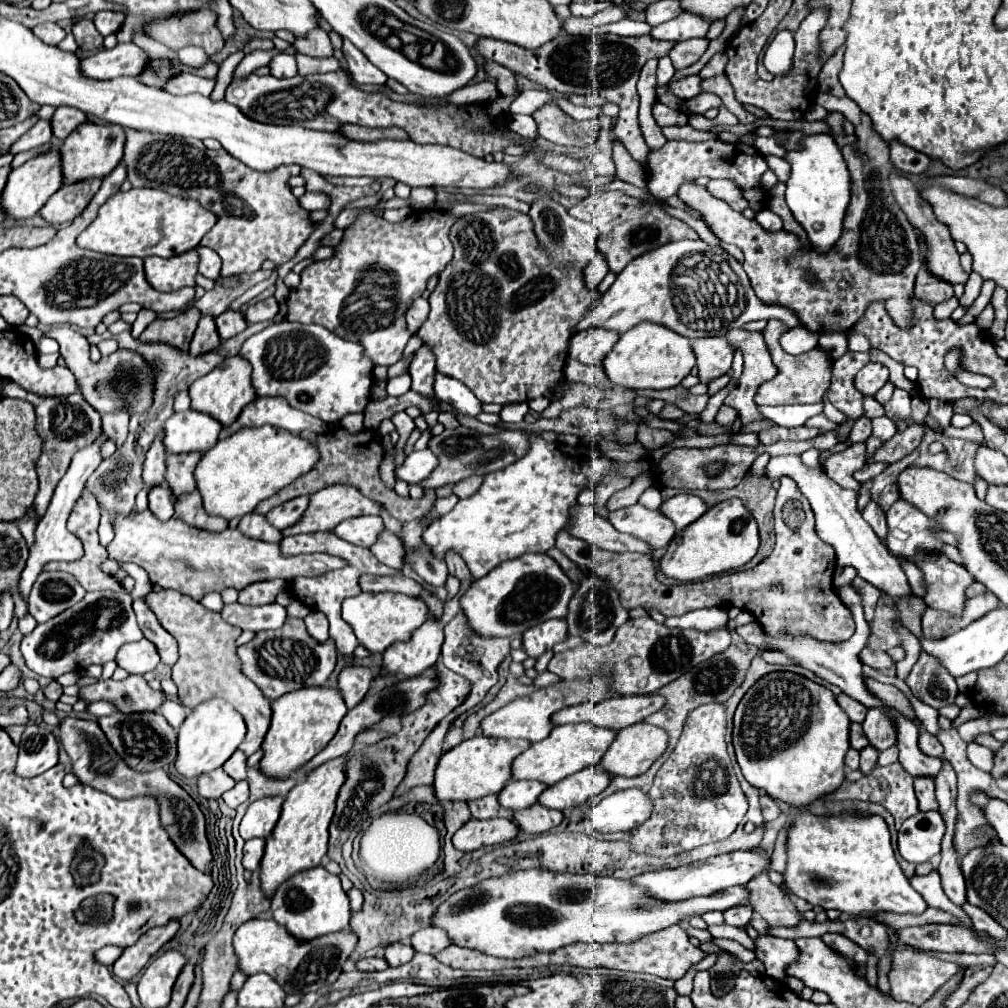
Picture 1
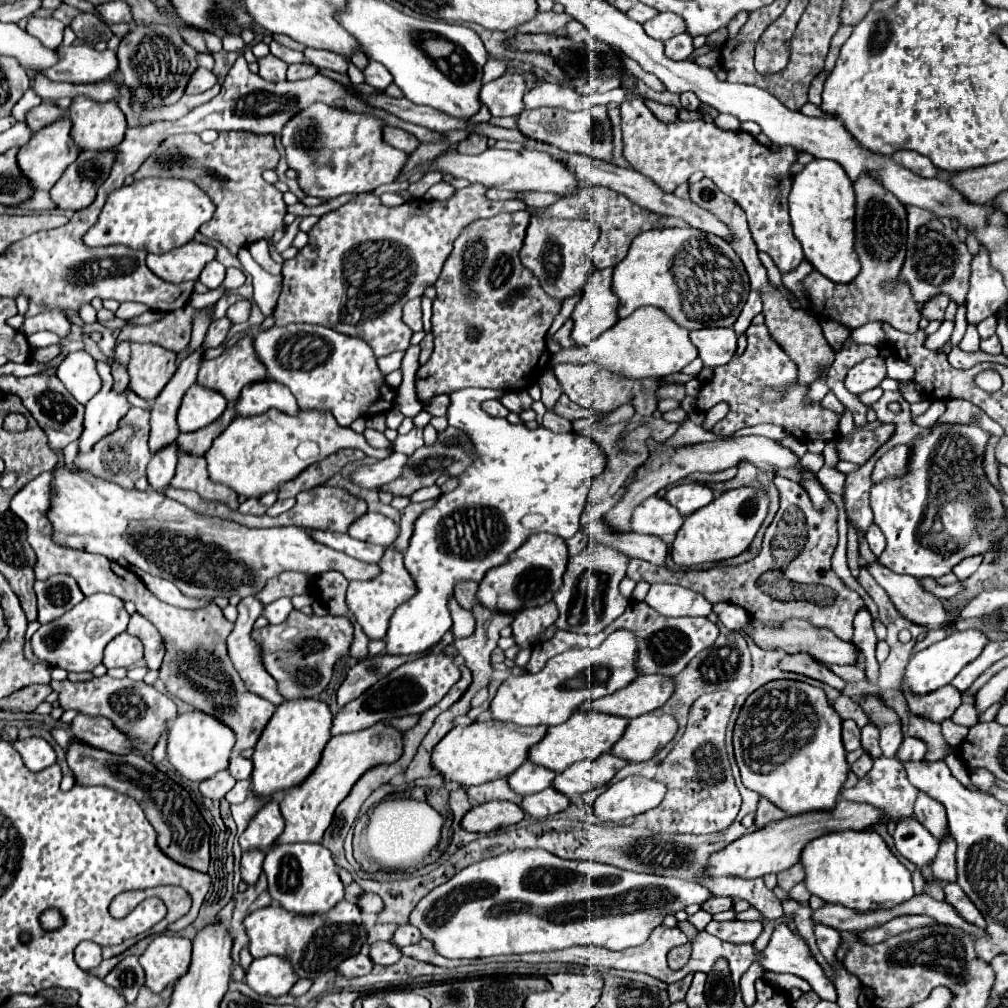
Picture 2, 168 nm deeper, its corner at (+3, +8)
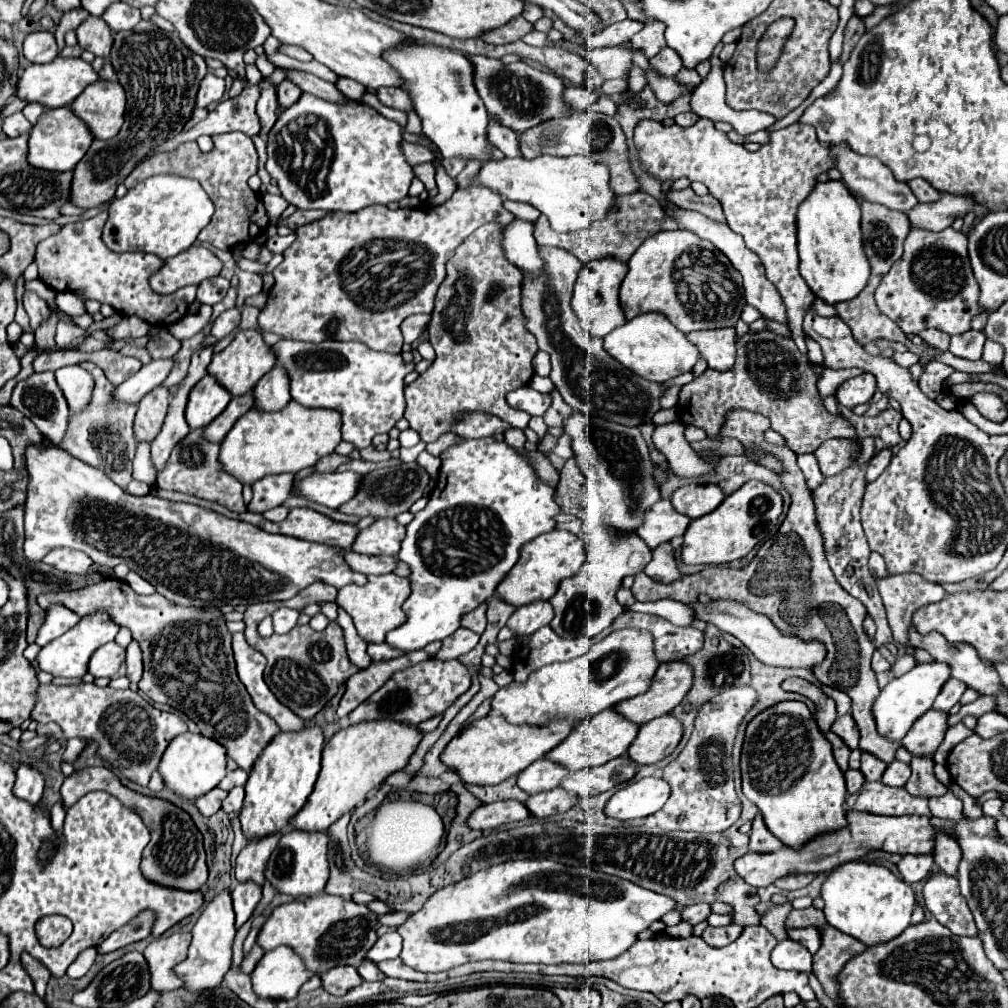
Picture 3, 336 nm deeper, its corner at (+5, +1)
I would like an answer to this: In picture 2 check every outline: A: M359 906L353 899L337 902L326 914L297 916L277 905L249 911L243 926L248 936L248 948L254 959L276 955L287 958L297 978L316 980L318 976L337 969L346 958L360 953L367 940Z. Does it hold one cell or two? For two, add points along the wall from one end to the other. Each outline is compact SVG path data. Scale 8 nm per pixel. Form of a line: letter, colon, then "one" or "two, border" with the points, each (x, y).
A: one

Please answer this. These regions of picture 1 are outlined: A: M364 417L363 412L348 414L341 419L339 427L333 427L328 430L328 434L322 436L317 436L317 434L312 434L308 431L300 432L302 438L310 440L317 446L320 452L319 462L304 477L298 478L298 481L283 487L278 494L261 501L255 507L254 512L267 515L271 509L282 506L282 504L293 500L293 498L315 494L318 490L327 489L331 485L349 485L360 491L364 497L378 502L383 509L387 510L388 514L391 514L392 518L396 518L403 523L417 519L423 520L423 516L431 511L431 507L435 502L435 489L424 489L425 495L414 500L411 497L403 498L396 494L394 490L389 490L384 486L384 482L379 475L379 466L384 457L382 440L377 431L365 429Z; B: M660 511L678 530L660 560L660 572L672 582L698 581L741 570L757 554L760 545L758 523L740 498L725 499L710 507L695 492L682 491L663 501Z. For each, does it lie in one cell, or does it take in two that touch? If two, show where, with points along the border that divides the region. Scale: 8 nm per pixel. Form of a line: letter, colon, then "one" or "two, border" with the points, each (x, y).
A: two, border (340, 425), (350, 433), (364, 429)
B: two, border (710, 507), (697, 519), (678, 530)

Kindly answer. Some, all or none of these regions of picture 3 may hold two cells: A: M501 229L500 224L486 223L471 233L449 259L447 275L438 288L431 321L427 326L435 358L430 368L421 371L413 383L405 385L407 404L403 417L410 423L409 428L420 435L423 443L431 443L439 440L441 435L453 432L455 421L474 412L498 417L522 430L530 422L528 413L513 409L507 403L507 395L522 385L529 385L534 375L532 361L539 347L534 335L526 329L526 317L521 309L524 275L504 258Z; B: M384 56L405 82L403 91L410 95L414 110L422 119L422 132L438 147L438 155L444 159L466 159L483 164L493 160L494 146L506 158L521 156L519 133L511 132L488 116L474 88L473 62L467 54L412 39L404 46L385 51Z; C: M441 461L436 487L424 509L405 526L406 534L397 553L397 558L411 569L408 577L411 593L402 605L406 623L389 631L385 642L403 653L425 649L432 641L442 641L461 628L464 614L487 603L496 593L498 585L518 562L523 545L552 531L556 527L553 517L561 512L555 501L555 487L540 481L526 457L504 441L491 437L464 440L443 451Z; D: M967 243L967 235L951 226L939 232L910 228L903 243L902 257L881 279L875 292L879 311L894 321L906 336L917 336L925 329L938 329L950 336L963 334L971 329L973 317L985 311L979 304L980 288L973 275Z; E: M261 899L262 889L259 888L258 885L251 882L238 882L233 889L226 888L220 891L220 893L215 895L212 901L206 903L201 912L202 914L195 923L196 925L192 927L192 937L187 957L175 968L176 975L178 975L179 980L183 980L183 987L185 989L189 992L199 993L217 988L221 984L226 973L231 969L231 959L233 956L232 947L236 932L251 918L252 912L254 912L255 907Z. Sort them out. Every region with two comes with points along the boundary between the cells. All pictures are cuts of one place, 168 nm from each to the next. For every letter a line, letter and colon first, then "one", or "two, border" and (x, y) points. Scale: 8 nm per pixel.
A: one
B: two, border (490, 118), (486, 127), (486, 135), (493, 145)
C: one
D: one
E: two, border (231, 889), (230, 896), (232, 899), (234, 926), (237, 929)

